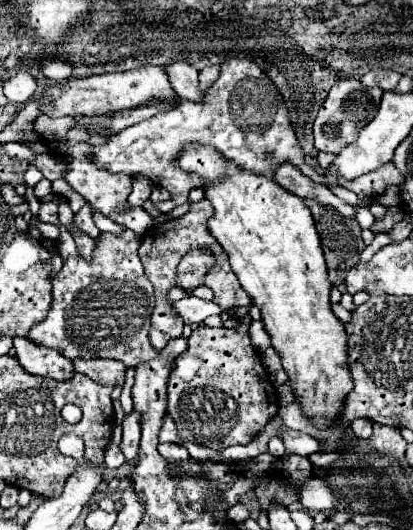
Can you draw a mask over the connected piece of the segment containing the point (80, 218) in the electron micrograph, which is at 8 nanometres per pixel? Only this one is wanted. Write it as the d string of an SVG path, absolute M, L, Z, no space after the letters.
M85 204L77 214L75 214L75 218L73 218L73 228L71 230L75 230L75 234L79 232L79 234L85 234L85 236L89 236L89 238L97 238L99 236L99 230L97 230L97 226L93 224L93 218L91 218L91 206L89 204Z

